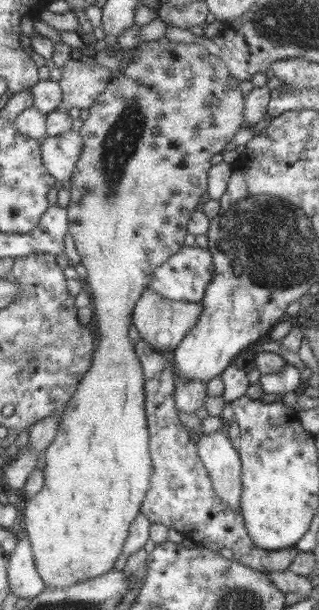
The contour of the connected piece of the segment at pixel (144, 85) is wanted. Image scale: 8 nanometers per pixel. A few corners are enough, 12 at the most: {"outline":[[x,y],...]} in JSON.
{"outline":[[161,37],[88,108],[68,234],[91,365],[26,498],[37,575],[122,554],[151,476],[128,336],[244,125]]}

